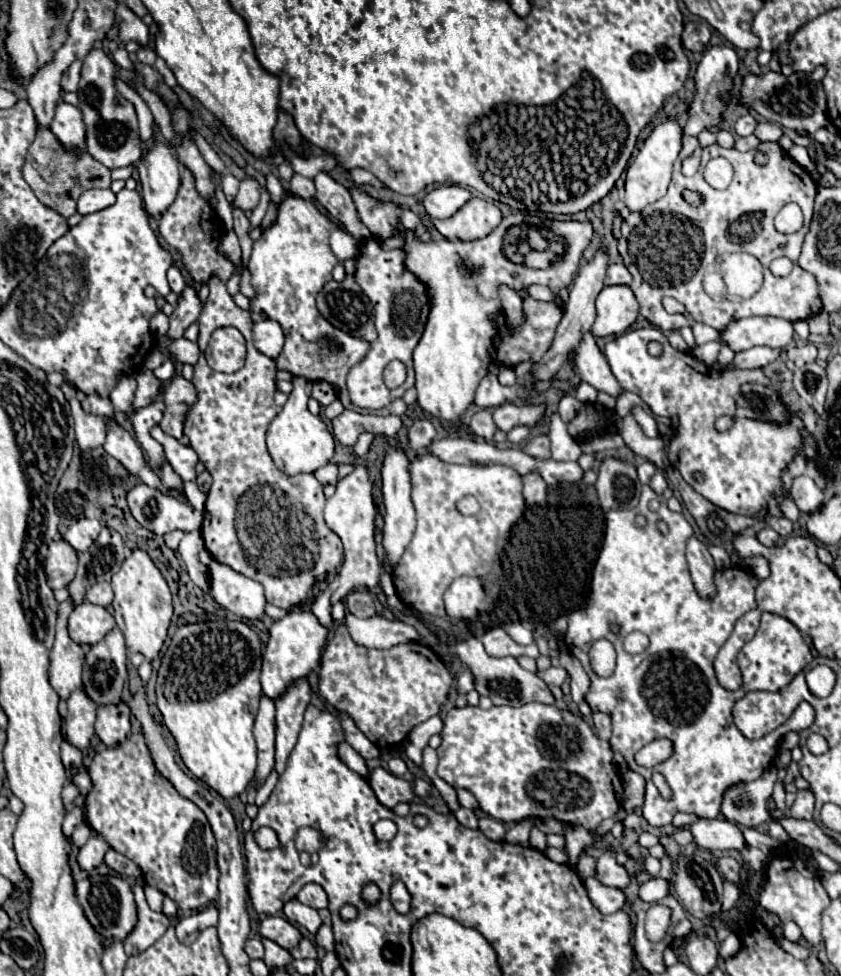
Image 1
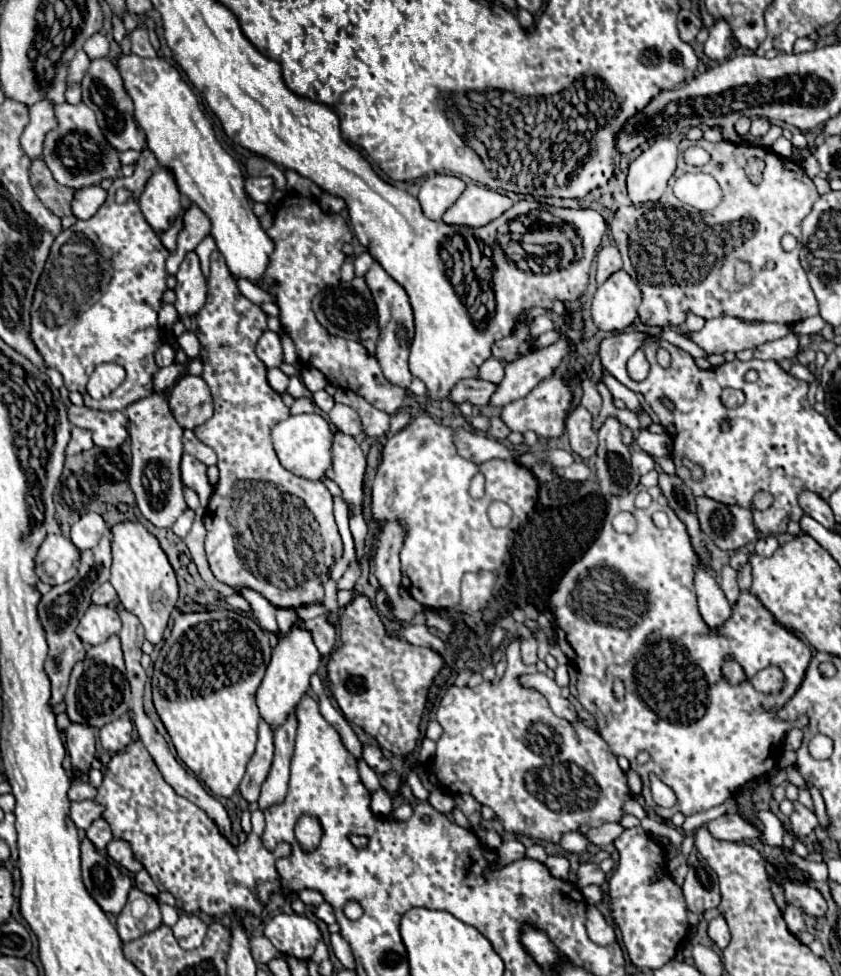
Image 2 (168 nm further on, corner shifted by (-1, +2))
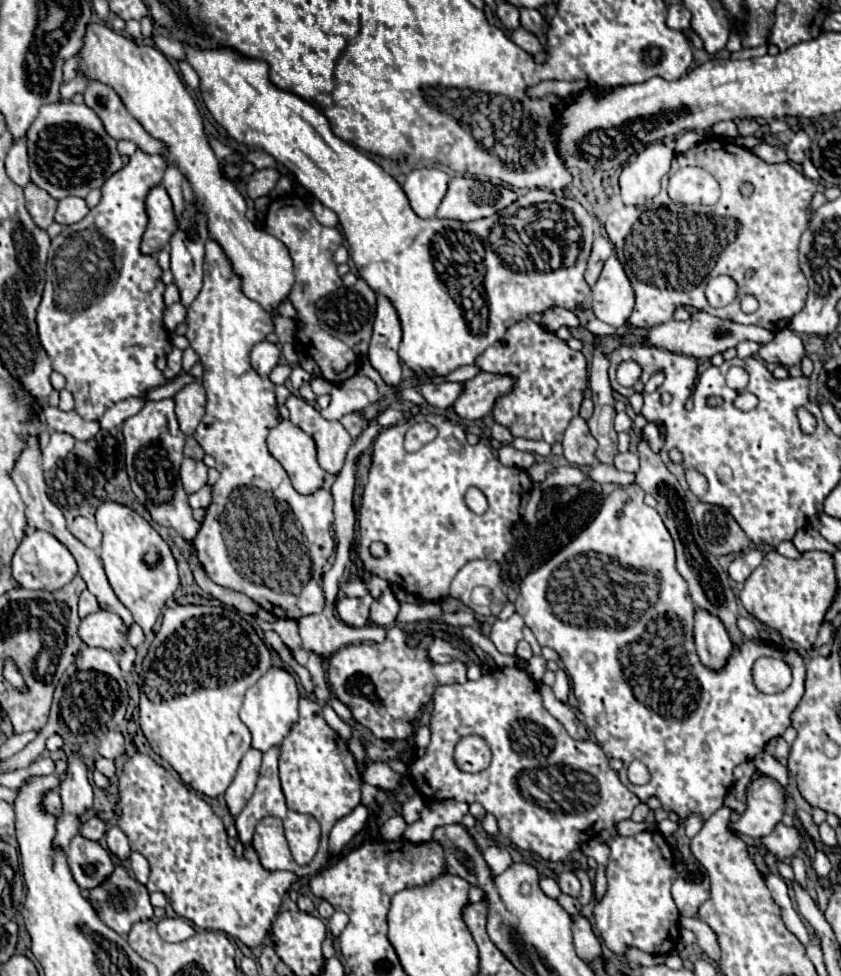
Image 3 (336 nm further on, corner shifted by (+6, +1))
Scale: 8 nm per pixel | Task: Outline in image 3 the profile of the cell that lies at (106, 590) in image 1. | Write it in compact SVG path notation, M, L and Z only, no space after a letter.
M84 590L82 596L80 596L80 604L78 604L78 614L80 614L80 618L84 618L84 616L88 616L88 614L92 614L92 612L98 612L98 610L100 610L100 606L98 606L96 596L90 594L88 590Z

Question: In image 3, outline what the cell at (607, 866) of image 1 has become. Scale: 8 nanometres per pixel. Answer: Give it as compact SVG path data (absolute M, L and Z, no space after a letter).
M570 870L558 874L558 886L560 886L560 890L562 890L564 894L568 894L568 896L574 896L574 898L576 898L576 896L580 894L580 880L578 880L576 874L570 872Z

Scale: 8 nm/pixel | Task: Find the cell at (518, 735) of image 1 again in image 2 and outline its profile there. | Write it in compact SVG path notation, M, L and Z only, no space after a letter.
M515 637L505 647L509 657L507 671L497 685L481 683L473 689L455 685L449 687L437 711L437 721L443 727L443 735L437 741L431 771L449 793L469 793L479 803L489 805L503 821L507 831L523 833L539 841L559 843L561 833L587 833L587 829L599 827L607 821L619 821L623 817L621 805L633 795L623 769L617 765L617 757L609 753L609 747L601 735L589 729L581 719L569 723L557 717L541 693L525 689L517 683L517 677L523 671L535 671L533 665L525 665L521 661L519 643L519 637Z

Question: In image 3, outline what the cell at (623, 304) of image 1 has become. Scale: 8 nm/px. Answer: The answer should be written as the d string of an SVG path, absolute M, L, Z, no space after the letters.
M612 254L604 262L600 278L592 286L592 296L592 310L598 320L614 328L624 326L628 322L634 310L634 290L616 254Z

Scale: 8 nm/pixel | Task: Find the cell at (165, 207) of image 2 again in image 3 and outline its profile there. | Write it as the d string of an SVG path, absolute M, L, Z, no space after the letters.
M156 186L150 190L146 206L148 206L148 228L142 236L140 250L142 254L156 254L168 244L170 236L174 234L176 216L164 186Z

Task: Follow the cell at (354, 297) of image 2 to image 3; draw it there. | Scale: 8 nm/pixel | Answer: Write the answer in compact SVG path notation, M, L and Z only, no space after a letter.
M358 278L358 282L352 288L342 286L336 292L332 292L330 296L324 296L322 300L318 300L316 314L318 314L322 330L326 330L334 338L342 340L344 344L348 344L358 356L366 356L368 342L372 338L372 324L374 324L374 316L376 316L376 294L362 278Z

